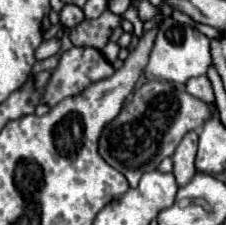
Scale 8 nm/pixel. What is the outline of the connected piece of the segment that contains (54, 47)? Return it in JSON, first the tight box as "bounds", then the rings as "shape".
{"bounds":[36,38,60,60],"shape":[[[52,38],[50,42],[42,42],[38,48],[36,48],[36,60],[44,60],[44,58],[48,58],[48,56],[54,56],[56,52],[58,52],[58,48],[60,48],[60,42],[56,40],[56,38]]]}

